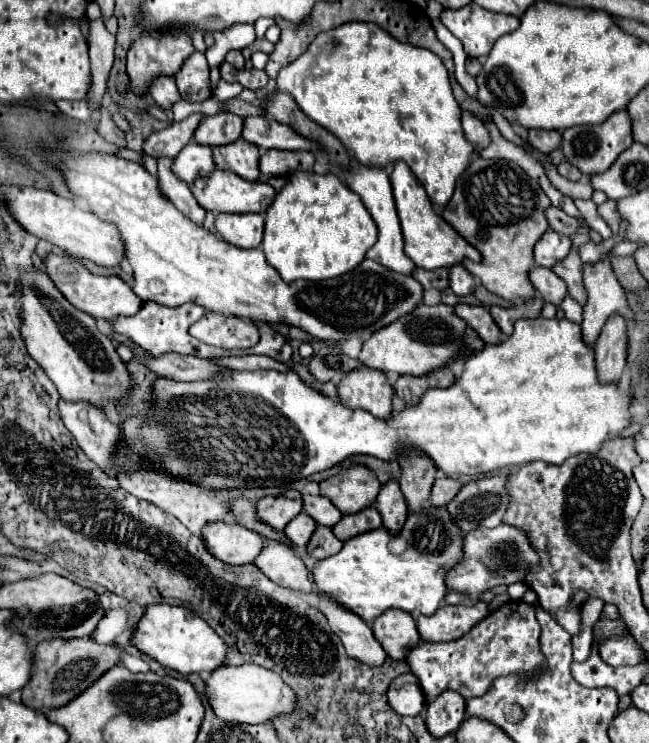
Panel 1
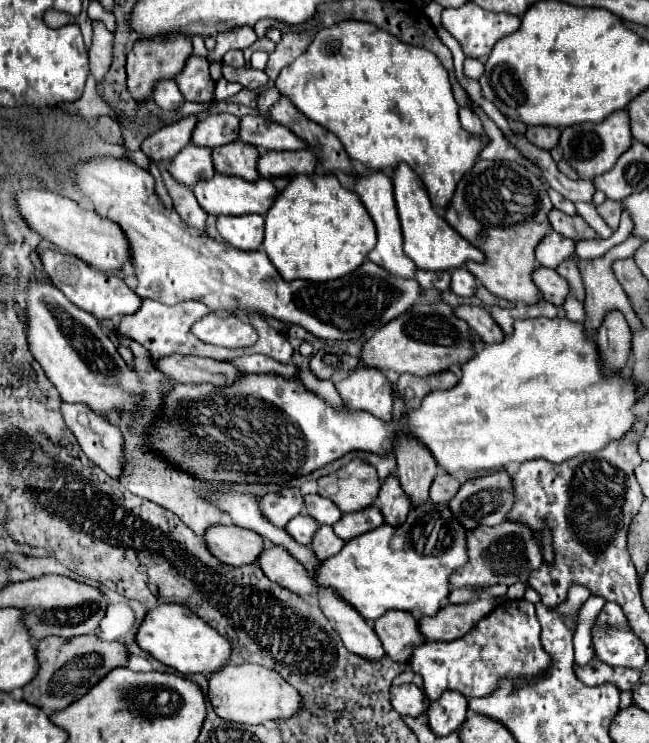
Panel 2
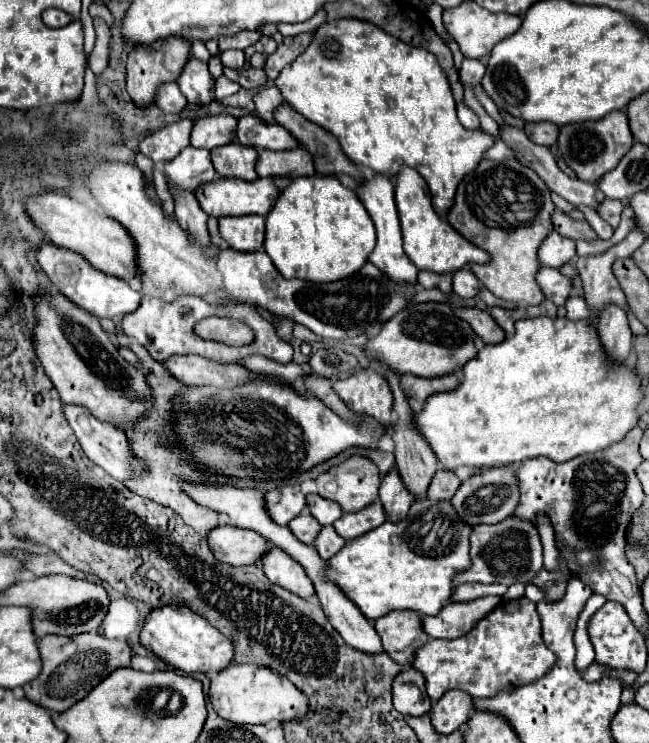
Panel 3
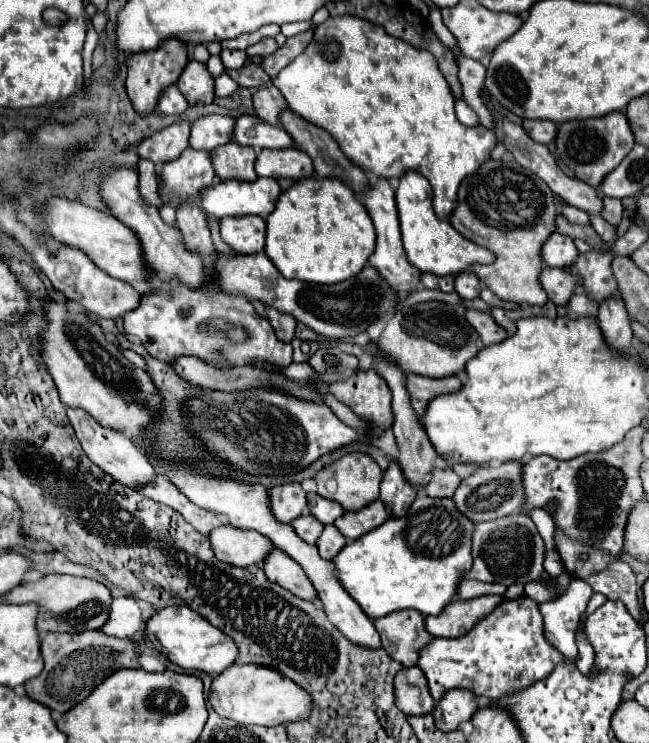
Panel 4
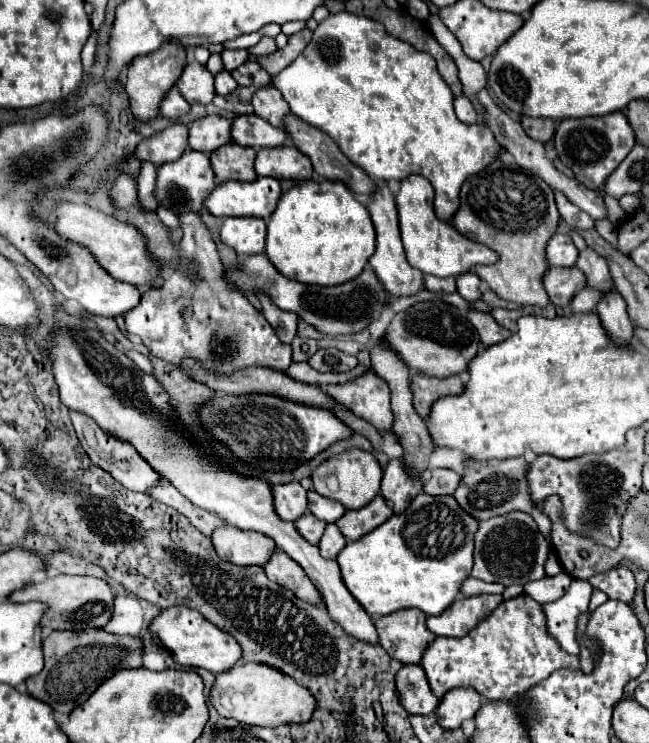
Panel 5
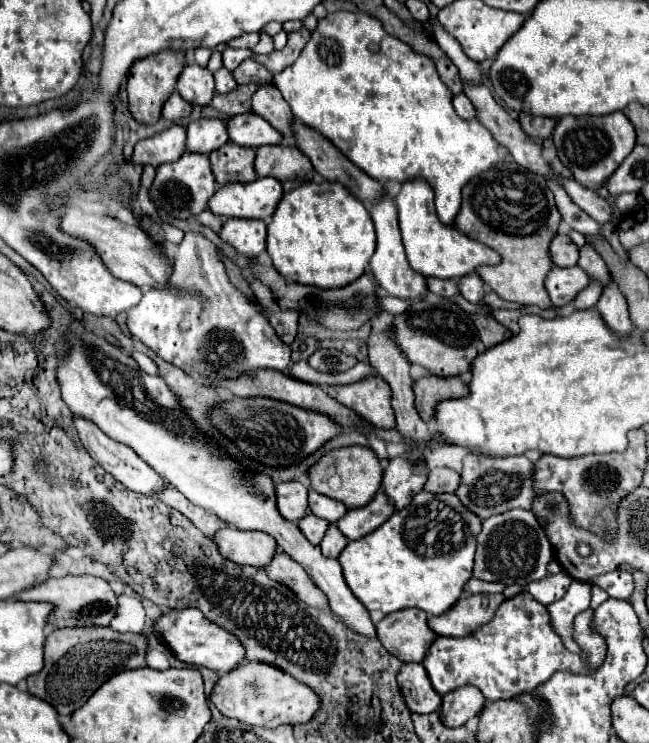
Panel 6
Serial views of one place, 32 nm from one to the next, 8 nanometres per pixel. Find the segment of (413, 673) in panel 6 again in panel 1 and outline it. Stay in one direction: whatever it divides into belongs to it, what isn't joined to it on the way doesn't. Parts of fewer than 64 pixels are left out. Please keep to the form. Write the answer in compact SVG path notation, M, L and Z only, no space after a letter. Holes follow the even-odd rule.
M412 672L392 680L388 688L388 702L400 716L418 716L426 708L426 698Z

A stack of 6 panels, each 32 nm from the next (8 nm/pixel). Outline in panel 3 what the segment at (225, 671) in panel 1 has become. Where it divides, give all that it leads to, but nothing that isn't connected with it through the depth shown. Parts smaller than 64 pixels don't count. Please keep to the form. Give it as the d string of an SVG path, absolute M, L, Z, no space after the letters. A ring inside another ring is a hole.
M230 664L220 674L212 676L208 698L218 716L236 724L282 724L308 714L308 700L288 678L272 672L270 668L254 664Z

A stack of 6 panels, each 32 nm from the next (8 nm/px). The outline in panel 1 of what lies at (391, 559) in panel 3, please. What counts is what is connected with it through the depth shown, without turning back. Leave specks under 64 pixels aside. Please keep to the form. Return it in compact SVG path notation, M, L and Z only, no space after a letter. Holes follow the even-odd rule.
M432 506L428 512L408 514L400 534L376 528L344 542L344 548L338 554L314 562L314 586L320 594L330 594L368 624L388 608L432 616L432 612L444 604L448 592L444 586L444 574L460 564L464 556L462 544L464 538L460 528L450 520L448 510L444 506Z

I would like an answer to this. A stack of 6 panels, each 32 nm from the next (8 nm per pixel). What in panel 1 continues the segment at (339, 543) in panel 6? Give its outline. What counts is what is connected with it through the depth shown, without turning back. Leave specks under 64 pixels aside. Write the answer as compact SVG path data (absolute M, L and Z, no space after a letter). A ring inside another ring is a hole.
M316 528L316 532L312 534L310 538L310 544L306 546L308 554L314 558L314 560L324 560L332 554L338 554L340 548L342 548L342 540L338 540L332 532L332 528Z

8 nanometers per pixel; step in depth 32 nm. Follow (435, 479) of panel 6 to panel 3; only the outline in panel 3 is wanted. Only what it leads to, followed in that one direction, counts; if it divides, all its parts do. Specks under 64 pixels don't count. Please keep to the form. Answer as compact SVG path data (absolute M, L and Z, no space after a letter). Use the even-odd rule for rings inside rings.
M438 470L428 486L428 498L432 500L450 500L460 486L460 478L454 472Z

